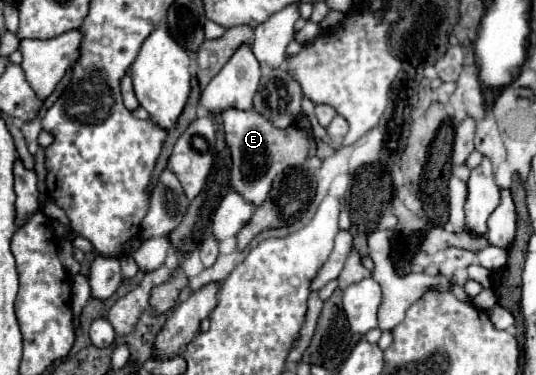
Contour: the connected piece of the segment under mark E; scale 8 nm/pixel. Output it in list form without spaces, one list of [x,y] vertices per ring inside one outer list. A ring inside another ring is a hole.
[[[227,109],[221,117],[225,127],[225,139],[233,159],[231,189],[237,191],[247,203],[259,207],[269,195],[277,173],[281,173],[285,167],[297,167],[305,163],[305,159],[309,157],[309,137],[297,127],[287,127],[285,131],[271,127],[271,123],[267,123],[267,119],[263,119],[263,115],[259,115],[255,109]]]

